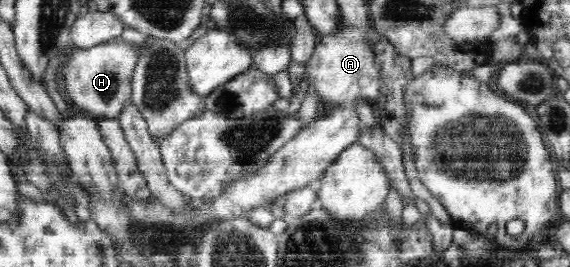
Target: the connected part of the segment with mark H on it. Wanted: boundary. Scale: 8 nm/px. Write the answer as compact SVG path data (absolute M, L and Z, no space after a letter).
M121 37L91 48L72 48L63 84L73 100L73 107L96 119L121 115L123 106L132 100L131 82L139 54L141 51L135 43L124 41Z

